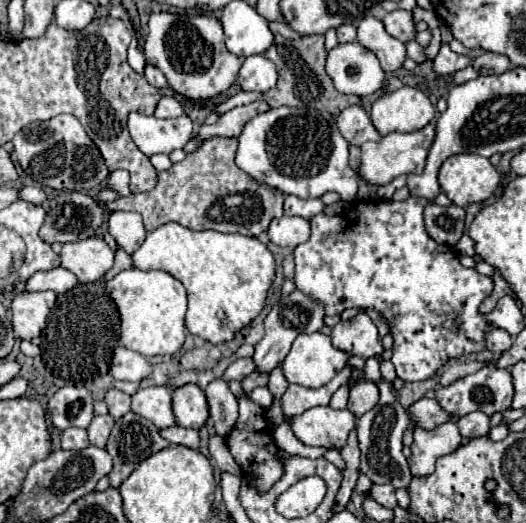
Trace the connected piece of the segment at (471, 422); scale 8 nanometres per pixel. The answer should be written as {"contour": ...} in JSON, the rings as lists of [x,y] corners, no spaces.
{"contour":[[[482,411],[468,413],[468,415],[460,417],[456,423],[458,423],[458,429],[460,429],[462,437],[466,437],[466,439],[484,437],[490,431],[490,419]]]}

